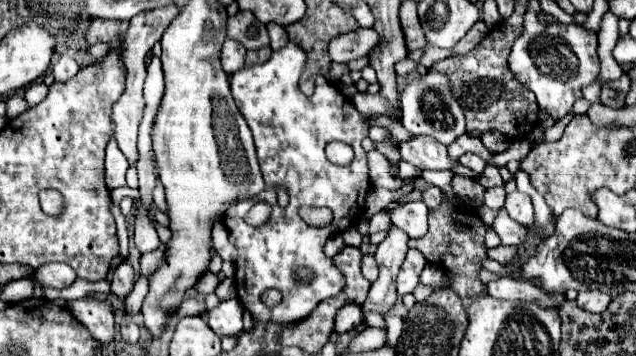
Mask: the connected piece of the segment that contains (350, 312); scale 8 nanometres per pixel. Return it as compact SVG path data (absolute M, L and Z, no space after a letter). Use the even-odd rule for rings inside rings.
M349 304L349 306L343 306L343 310L339 310L339 314L335 318L335 332L343 334L343 332L357 328L359 324L363 324L361 308L357 304Z

